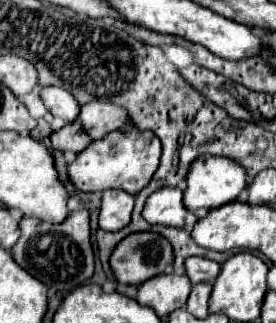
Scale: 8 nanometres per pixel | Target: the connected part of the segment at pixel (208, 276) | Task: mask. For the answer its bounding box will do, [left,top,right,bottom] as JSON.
[184,256,220,284]

